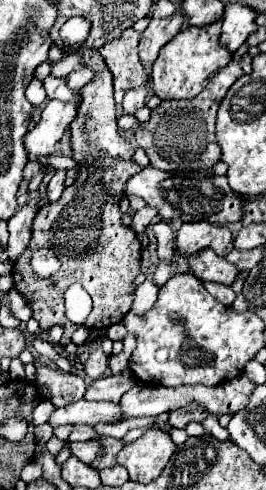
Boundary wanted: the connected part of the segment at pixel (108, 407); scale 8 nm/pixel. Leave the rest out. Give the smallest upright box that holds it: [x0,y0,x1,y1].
[47,398,121,428]

